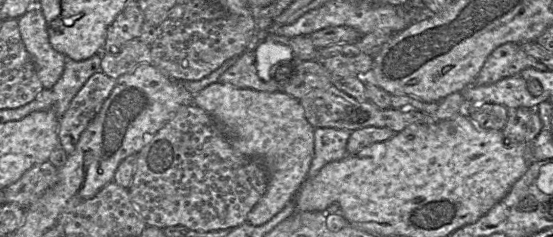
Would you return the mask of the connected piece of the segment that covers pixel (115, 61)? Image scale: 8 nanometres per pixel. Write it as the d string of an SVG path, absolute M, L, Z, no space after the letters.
M139 39L127 42L117 54L106 54L101 50L100 71L117 80L124 74L133 72L143 64L152 64L151 49Z

